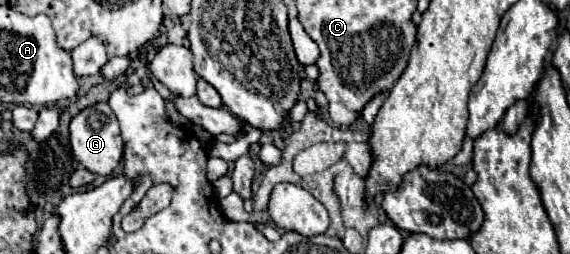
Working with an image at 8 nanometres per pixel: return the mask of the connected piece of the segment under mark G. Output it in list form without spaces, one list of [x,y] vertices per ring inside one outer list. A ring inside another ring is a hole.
[[[96,103],[80,111],[76,117],[70,121],[70,145],[72,145],[72,155],[78,163],[82,163],[88,171],[96,175],[110,175],[114,167],[122,159],[122,139],[120,139],[120,125],[110,109],[108,103]]]

